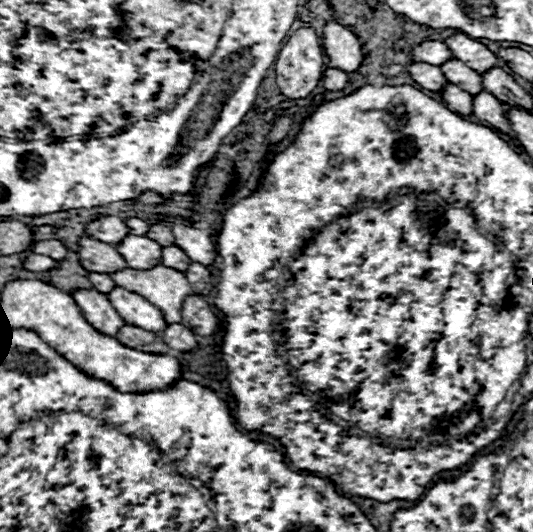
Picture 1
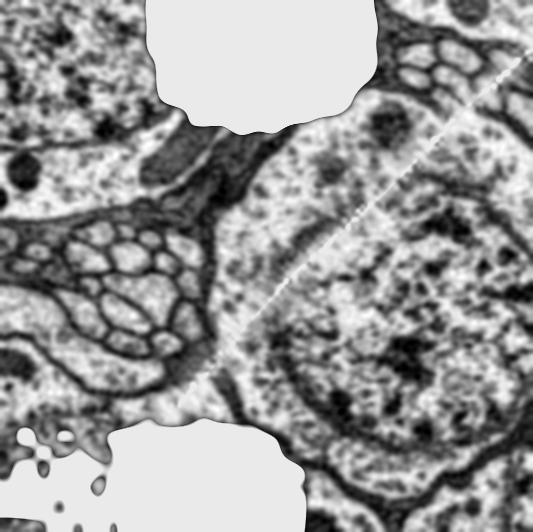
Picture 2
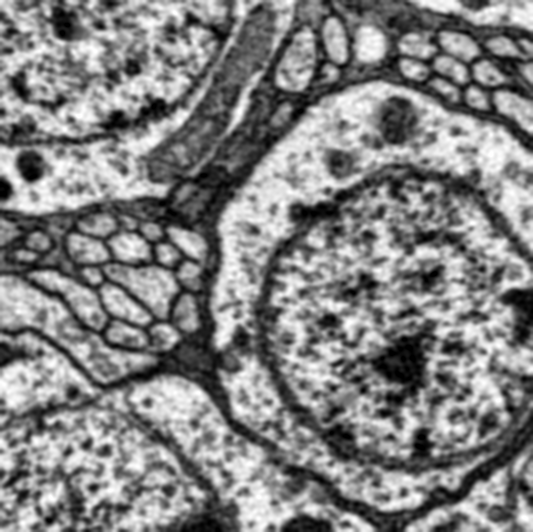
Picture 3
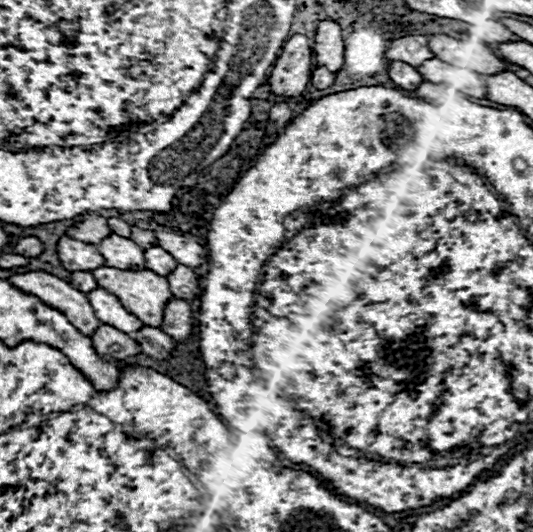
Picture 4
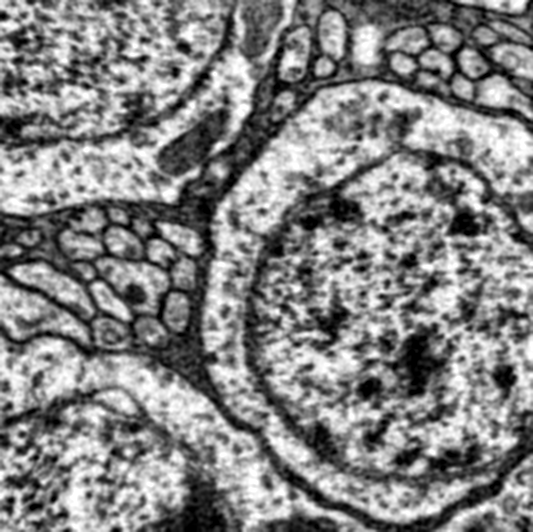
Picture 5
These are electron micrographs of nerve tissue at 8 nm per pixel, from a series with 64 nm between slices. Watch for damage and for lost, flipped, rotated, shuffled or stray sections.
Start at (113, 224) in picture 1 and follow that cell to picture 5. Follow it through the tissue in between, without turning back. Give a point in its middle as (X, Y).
(92, 221)

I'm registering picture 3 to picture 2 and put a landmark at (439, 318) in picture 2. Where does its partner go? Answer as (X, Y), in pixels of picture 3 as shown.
(433, 325)

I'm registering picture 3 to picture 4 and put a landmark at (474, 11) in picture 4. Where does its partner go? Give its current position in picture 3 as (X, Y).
(473, 1)

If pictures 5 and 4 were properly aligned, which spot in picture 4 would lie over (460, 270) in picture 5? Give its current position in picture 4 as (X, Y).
(464, 262)

